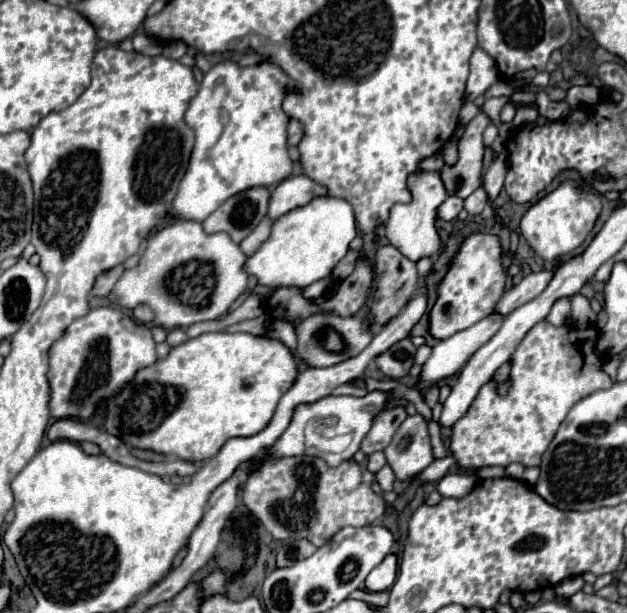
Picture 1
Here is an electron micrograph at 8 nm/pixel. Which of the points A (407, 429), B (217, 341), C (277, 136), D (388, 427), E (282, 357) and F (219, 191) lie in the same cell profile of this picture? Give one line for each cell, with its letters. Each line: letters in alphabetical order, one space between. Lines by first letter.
A
B E
C F
D

